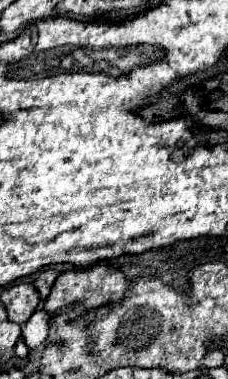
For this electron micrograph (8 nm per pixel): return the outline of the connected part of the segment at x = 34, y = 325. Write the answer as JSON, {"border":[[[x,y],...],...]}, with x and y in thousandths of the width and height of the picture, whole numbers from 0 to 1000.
{"border":[[[167,815],[96,863],[96,894],[123,910],[123,921],[158,921],[211,889],[211,868],[219,868],[219,826]]]}

